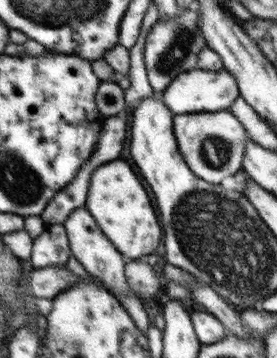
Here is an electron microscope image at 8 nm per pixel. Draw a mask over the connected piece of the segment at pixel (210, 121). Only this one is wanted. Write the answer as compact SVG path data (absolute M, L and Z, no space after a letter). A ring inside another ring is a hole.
M229 110L174 115L173 132L178 150L190 170L207 183L220 185L226 176L241 169L249 138L244 126Z

